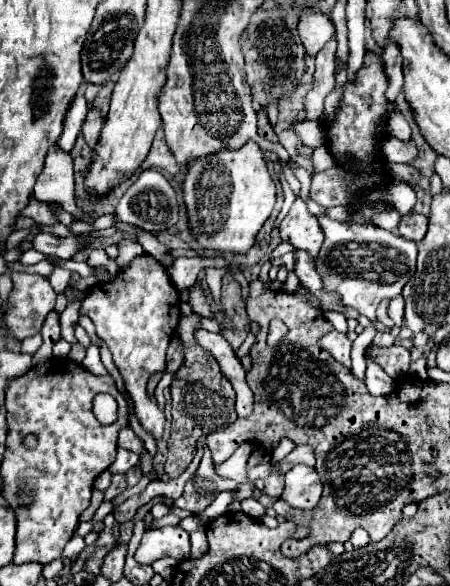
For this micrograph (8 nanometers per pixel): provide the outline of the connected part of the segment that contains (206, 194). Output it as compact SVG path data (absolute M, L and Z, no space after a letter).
M244 144L236 152L220 152L212 160L188 164L182 184L188 212L188 228L202 250L218 254L246 254L276 202L276 186L258 144Z

